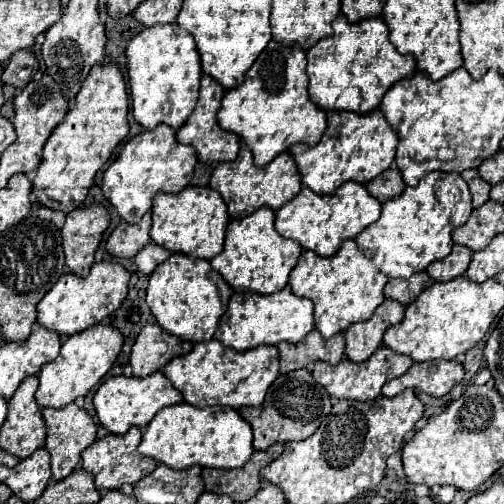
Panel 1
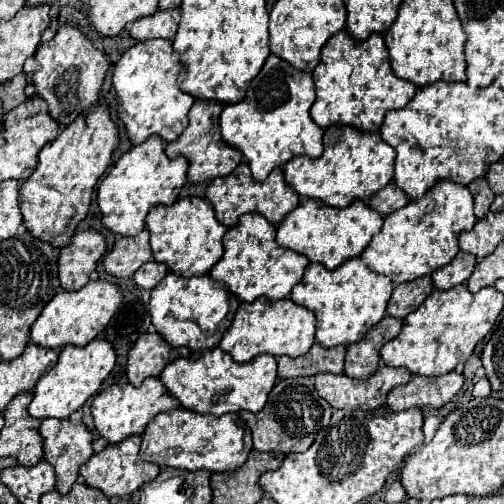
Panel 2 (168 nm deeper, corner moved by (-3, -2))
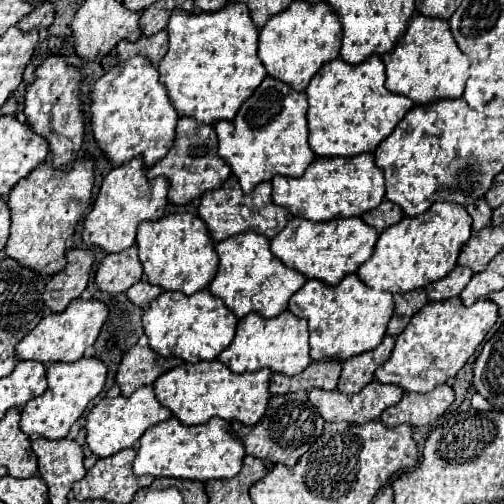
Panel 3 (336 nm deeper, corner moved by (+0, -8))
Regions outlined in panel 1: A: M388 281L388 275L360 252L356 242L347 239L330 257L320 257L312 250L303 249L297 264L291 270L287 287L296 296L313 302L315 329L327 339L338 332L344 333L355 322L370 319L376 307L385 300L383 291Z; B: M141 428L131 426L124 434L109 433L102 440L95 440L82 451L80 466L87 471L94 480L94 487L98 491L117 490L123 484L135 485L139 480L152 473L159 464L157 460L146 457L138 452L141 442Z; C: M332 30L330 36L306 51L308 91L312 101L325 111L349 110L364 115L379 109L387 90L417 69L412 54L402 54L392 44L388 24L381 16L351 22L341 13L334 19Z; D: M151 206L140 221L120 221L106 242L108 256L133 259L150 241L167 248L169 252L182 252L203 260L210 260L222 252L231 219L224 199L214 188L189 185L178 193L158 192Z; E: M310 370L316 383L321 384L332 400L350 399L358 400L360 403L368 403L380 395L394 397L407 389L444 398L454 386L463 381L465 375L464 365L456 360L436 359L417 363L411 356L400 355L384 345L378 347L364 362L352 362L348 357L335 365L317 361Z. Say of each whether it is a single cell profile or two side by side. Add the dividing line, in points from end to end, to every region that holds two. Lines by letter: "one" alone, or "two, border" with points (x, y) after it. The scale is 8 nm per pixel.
A: one
B: one
C: one
D: two, border (151, 208), (152, 222), (149, 230), (149, 238), (151, 240)
E: two, border (413, 361), (406, 371), (390, 379), (380, 389), (381, 394)

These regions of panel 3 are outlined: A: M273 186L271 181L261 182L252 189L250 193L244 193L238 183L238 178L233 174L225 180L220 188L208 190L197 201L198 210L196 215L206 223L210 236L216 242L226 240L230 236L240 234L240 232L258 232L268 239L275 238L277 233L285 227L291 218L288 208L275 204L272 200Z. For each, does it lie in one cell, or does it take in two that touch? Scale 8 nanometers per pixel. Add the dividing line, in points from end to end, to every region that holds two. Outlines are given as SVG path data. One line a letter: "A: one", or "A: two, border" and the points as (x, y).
A: one

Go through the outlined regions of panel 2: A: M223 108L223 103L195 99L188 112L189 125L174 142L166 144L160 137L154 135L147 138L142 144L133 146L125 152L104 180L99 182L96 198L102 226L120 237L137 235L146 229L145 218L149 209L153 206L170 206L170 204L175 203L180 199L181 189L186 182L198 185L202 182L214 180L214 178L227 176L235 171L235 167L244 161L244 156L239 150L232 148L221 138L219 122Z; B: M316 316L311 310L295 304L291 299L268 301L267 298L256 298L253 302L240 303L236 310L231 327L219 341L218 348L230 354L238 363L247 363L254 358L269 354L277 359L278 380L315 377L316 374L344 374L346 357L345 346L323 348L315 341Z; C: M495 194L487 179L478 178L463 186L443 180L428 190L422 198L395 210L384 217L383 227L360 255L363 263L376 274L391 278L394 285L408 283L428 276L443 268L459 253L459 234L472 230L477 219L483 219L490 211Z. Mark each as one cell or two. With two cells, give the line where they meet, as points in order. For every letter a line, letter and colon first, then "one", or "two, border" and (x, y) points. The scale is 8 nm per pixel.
A: two, border (166, 144), (164, 153), (167, 156), (183, 156), (186, 159), (186, 181)
B: two, border (315, 343), (300, 356), (281, 355), (277, 359)
C: two, border (467, 187), (473, 200), (473, 213), (478, 218)

